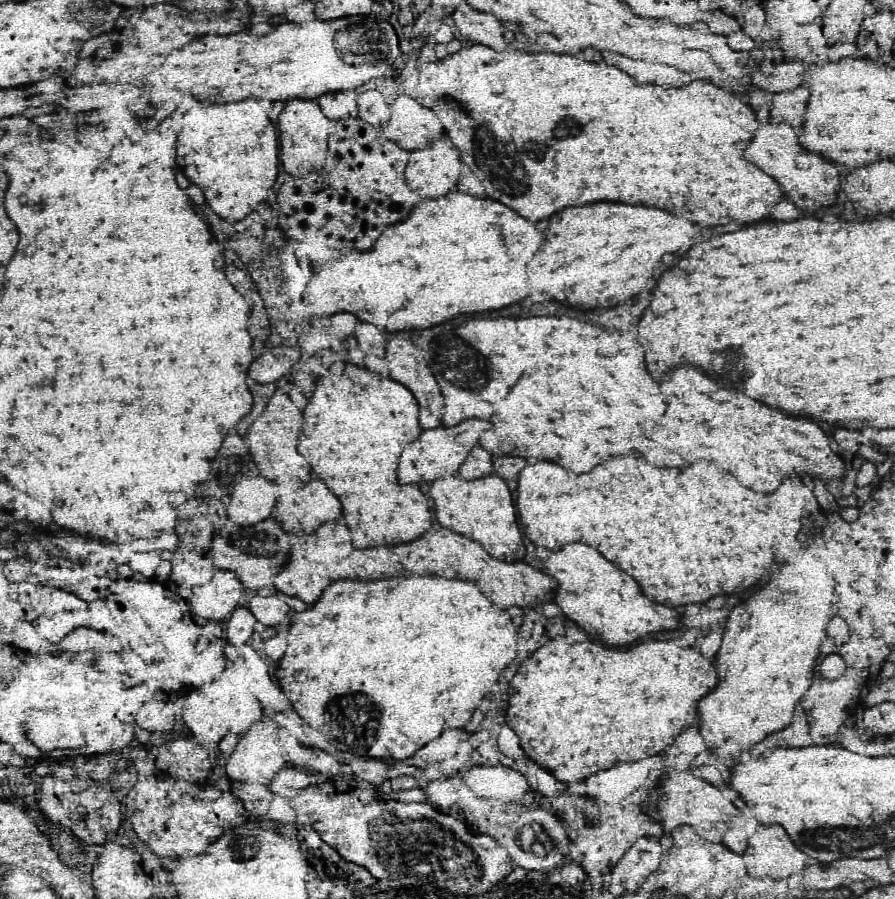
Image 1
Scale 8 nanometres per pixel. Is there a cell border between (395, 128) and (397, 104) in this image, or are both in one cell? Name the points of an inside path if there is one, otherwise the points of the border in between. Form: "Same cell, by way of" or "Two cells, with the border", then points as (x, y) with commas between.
Same cell, by way of (395, 116)

